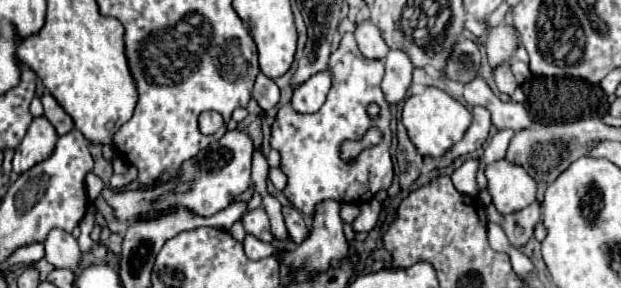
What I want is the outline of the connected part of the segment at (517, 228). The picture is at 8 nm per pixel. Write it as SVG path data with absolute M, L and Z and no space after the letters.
M532 203L530 207L526 207L526 209L518 211L518 213L512 213L512 215L500 215L494 205L488 205L486 211L488 211L488 221L496 223L496 225L500 225L504 229L504 233L506 233L512 247L526 245L528 239L534 233L534 225L540 219L538 203Z

